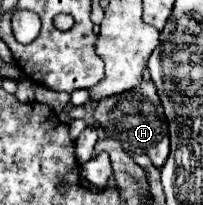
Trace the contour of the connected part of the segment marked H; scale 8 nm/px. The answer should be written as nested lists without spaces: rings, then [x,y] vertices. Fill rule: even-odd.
[[[148,70],[142,76],[142,84],[134,90],[134,96],[118,98],[118,104],[114,104],[112,98],[104,98],[94,108],[94,122],[104,128],[106,136],[118,138],[122,148],[128,154],[146,154],[156,168],[162,168],[168,154],[170,154],[170,142],[168,142],[168,122],[164,116],[164,108],[160,104],[160,98],[156,94],[156,88],[150,80]]]

